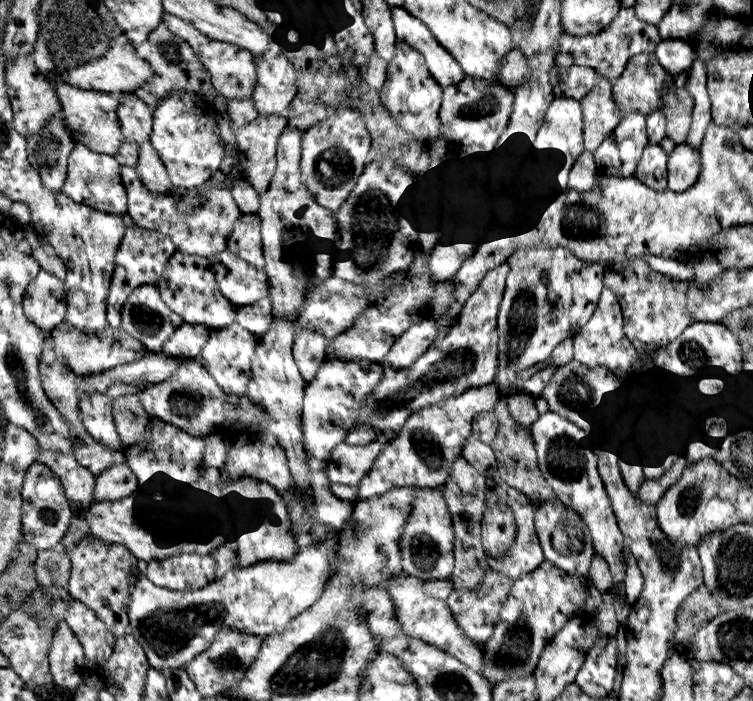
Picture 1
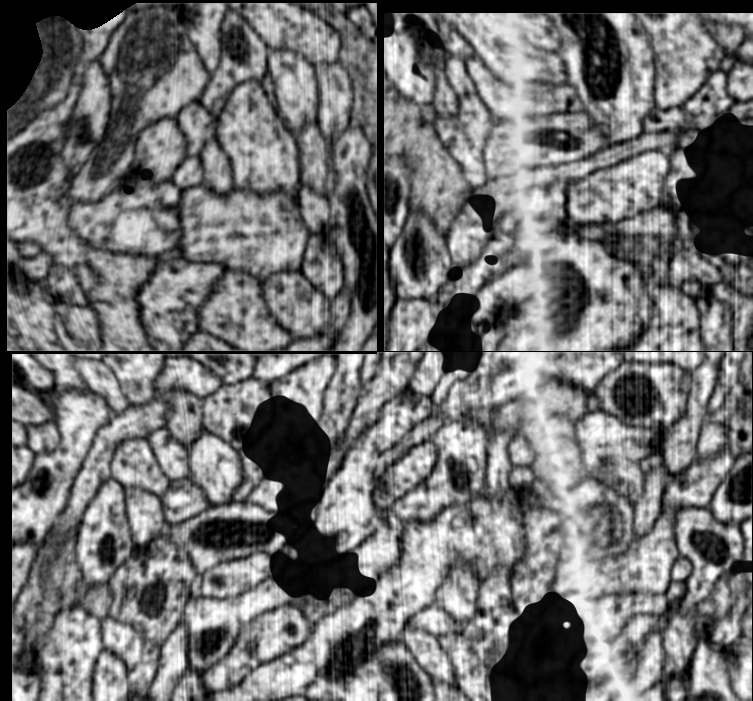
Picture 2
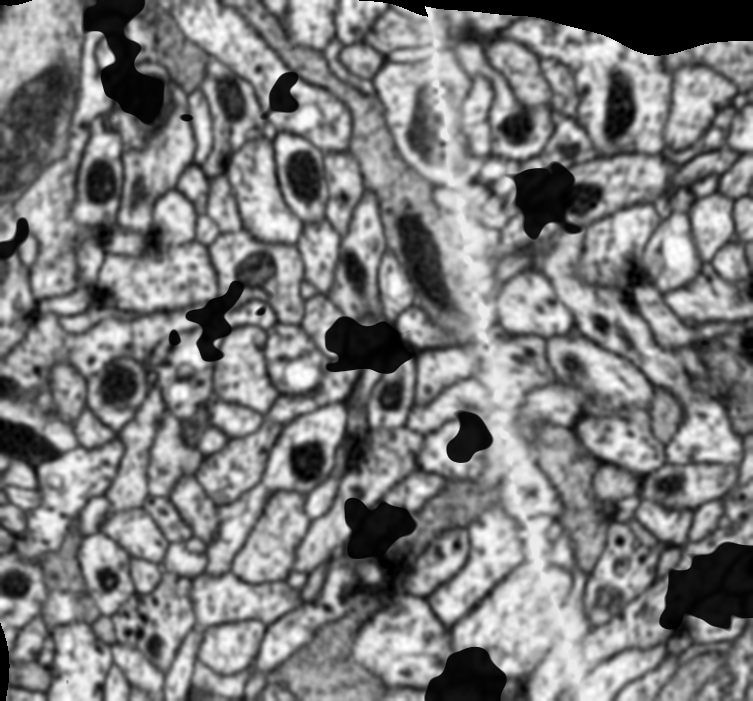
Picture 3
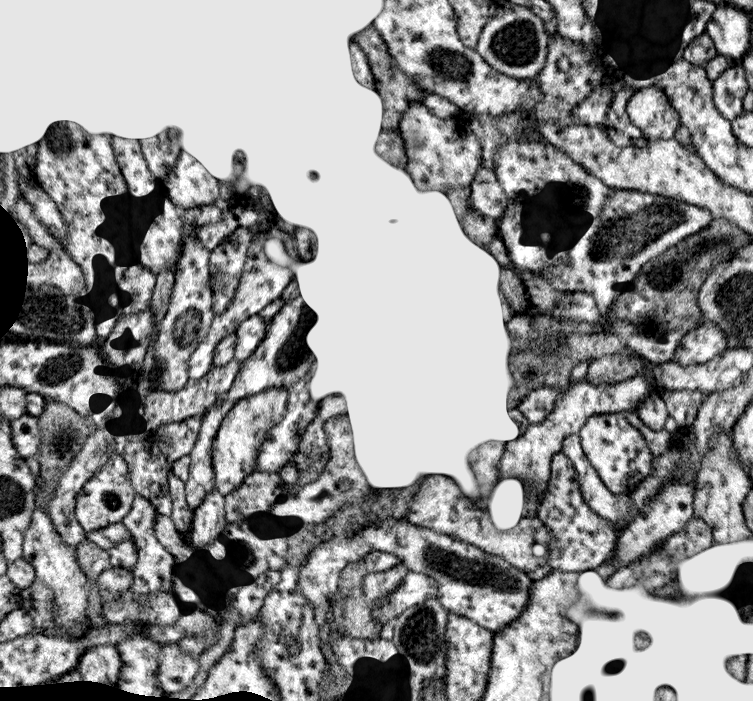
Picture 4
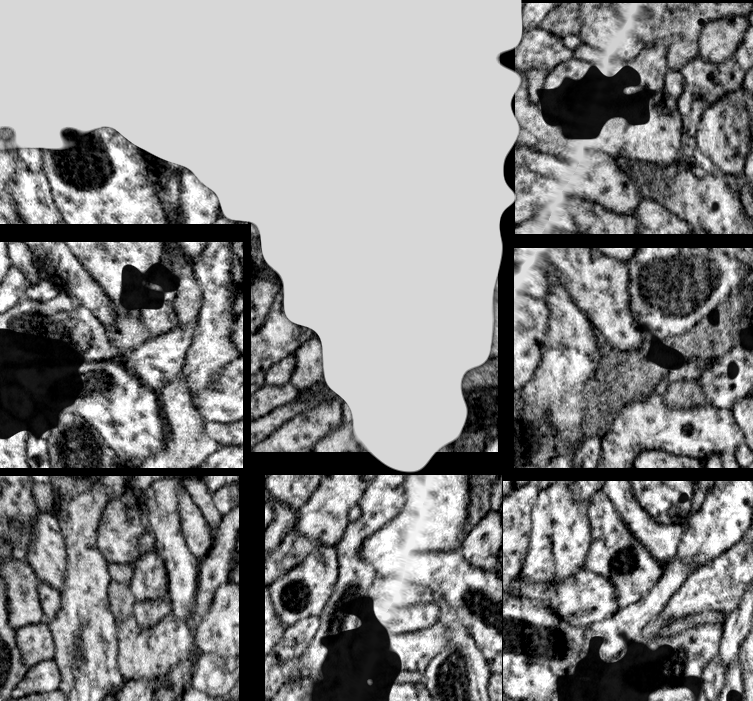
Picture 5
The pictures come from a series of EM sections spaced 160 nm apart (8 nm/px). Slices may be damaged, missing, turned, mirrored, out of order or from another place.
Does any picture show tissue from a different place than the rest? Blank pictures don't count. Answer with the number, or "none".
none

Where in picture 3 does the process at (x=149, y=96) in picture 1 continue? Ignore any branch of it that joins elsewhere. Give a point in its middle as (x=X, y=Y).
(x=237, y=116)

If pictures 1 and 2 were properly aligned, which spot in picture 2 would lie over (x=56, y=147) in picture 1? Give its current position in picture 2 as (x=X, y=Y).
(x=93, y=183)

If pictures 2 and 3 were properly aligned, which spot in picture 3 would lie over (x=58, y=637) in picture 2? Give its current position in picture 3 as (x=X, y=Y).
(x=64, y=655)

